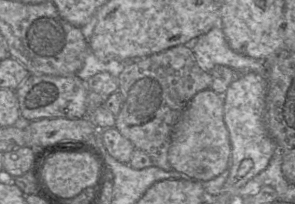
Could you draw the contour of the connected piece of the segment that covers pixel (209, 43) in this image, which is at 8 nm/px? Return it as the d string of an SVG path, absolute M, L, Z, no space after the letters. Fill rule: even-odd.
M220 24L184 45L192 49L198 65L206 72L216 65L225 65L239 73L253 71L266 78L265 61L232 50Z

